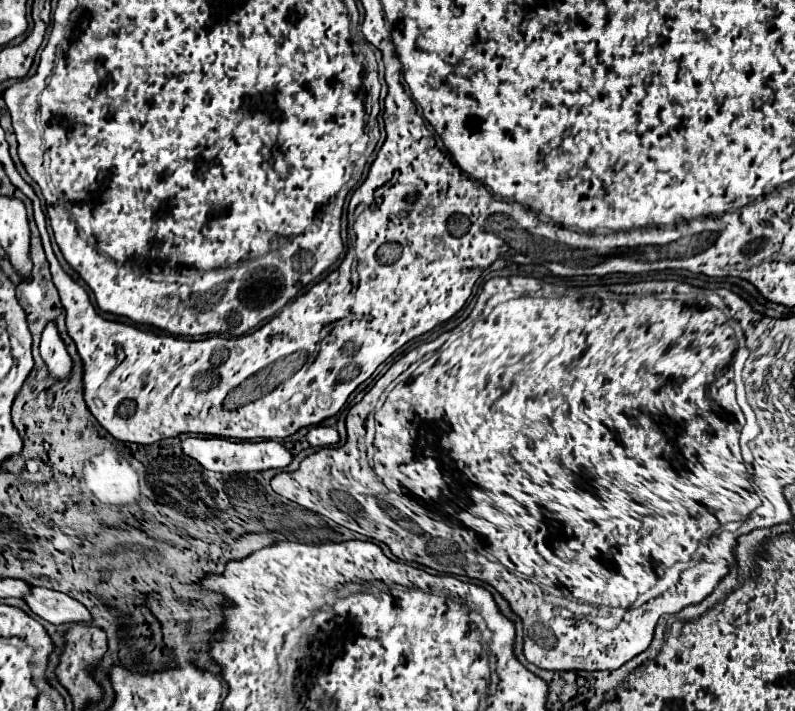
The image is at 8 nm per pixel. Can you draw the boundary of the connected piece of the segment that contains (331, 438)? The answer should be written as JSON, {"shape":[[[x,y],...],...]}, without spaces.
{"shape":[[[313,426],[307,432],[307,442],[315,448],[323,448],[323,446],[333,446],[339,440],[339,434],[335,428],[331,426]]]}

